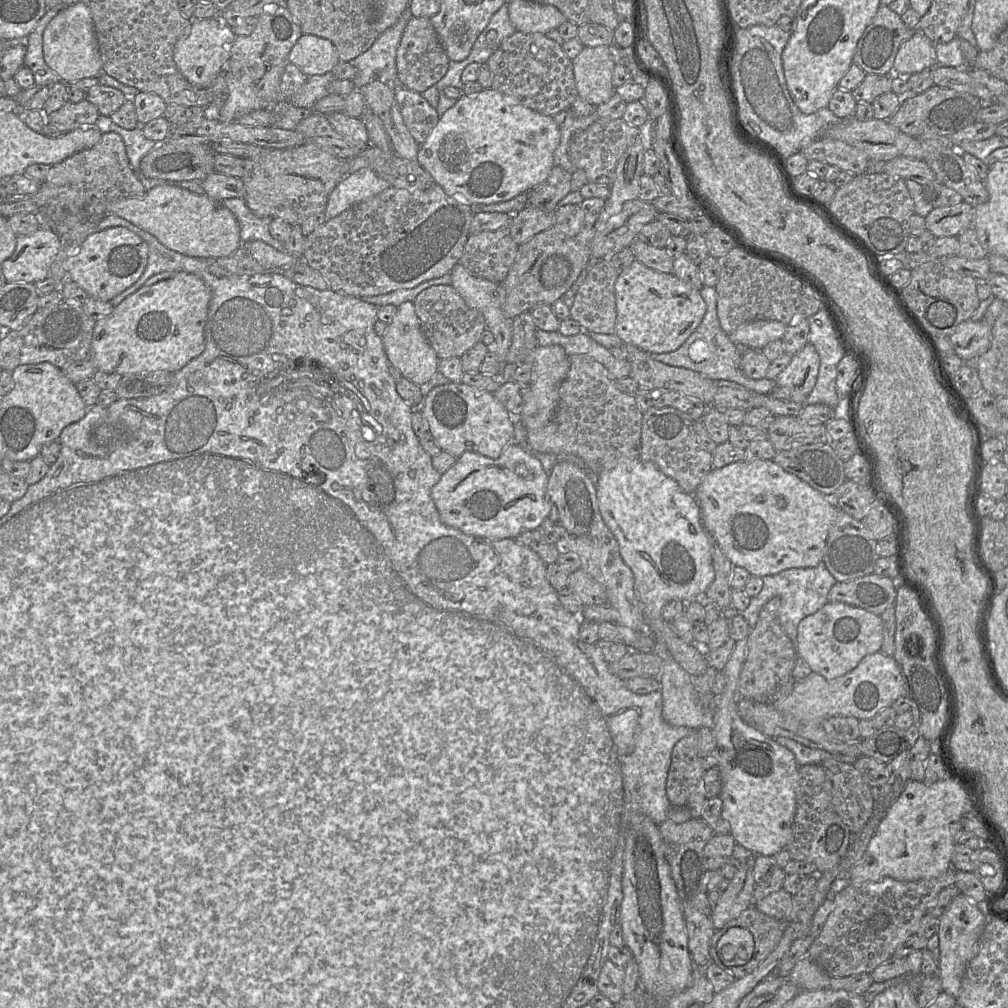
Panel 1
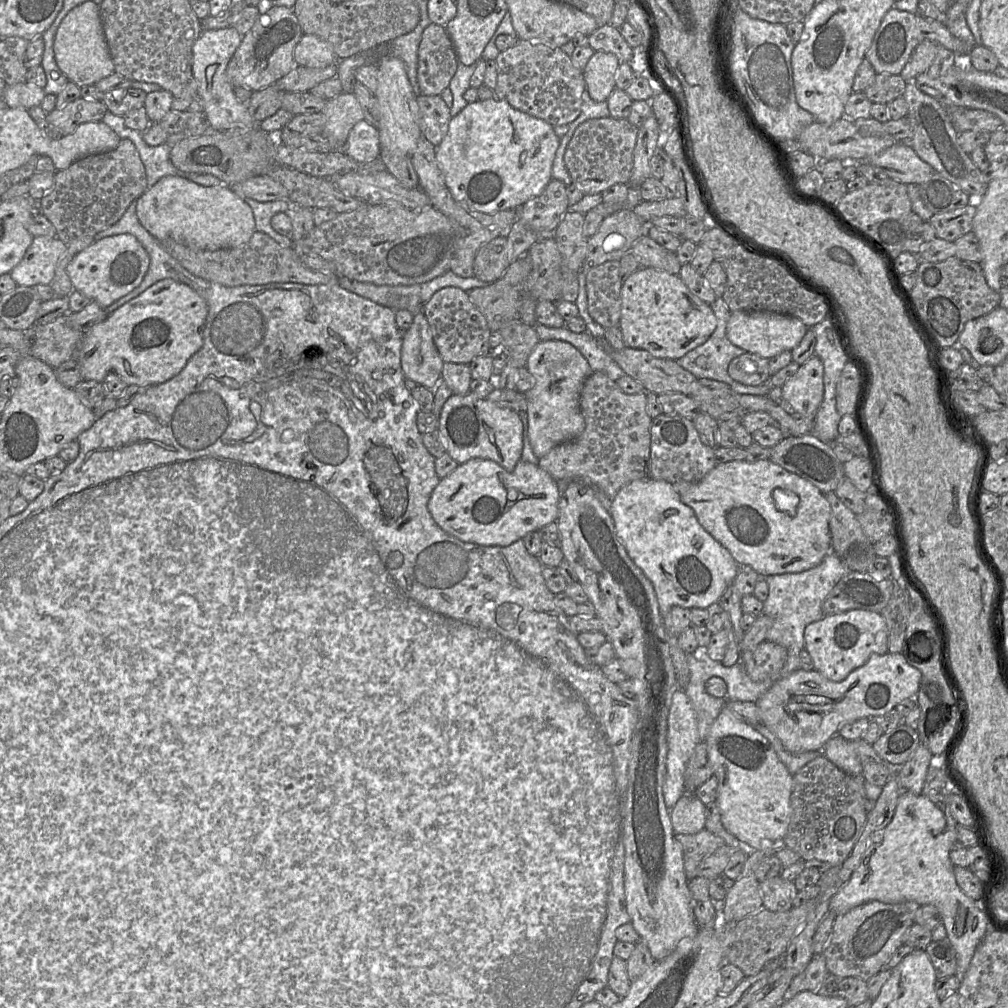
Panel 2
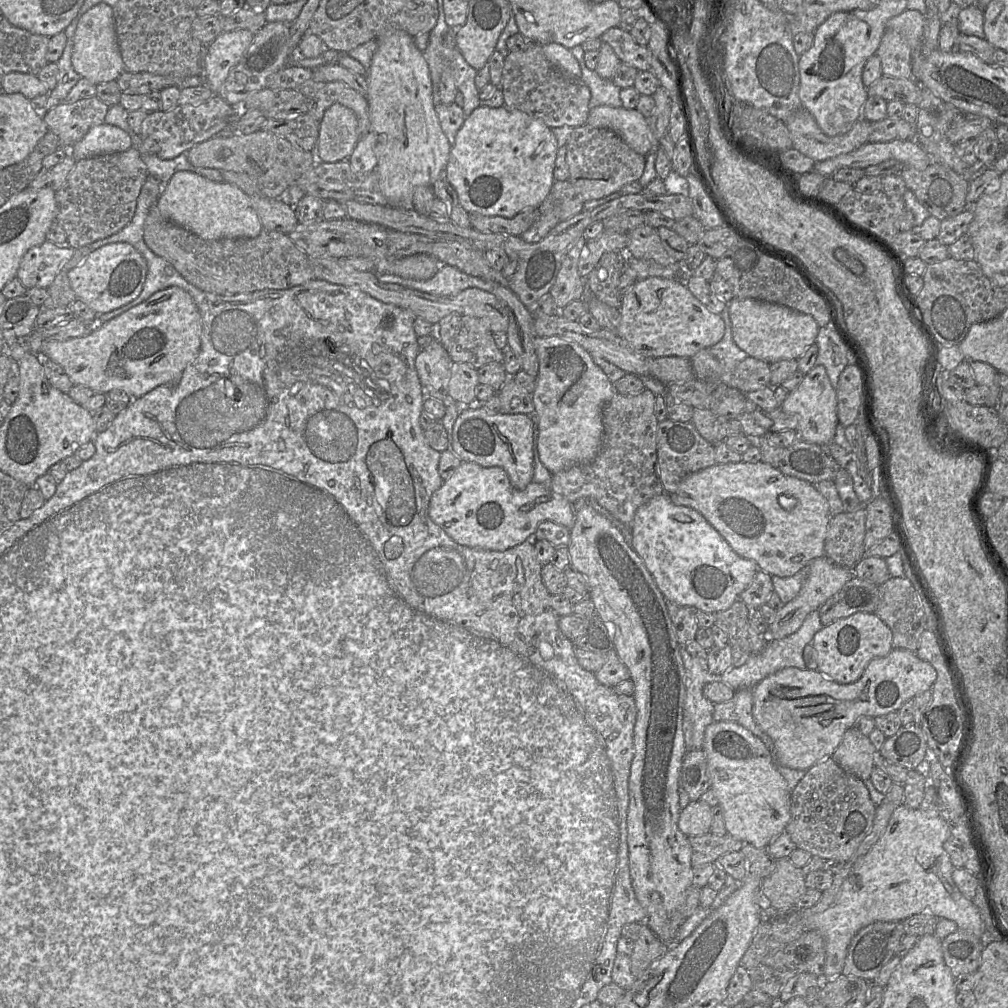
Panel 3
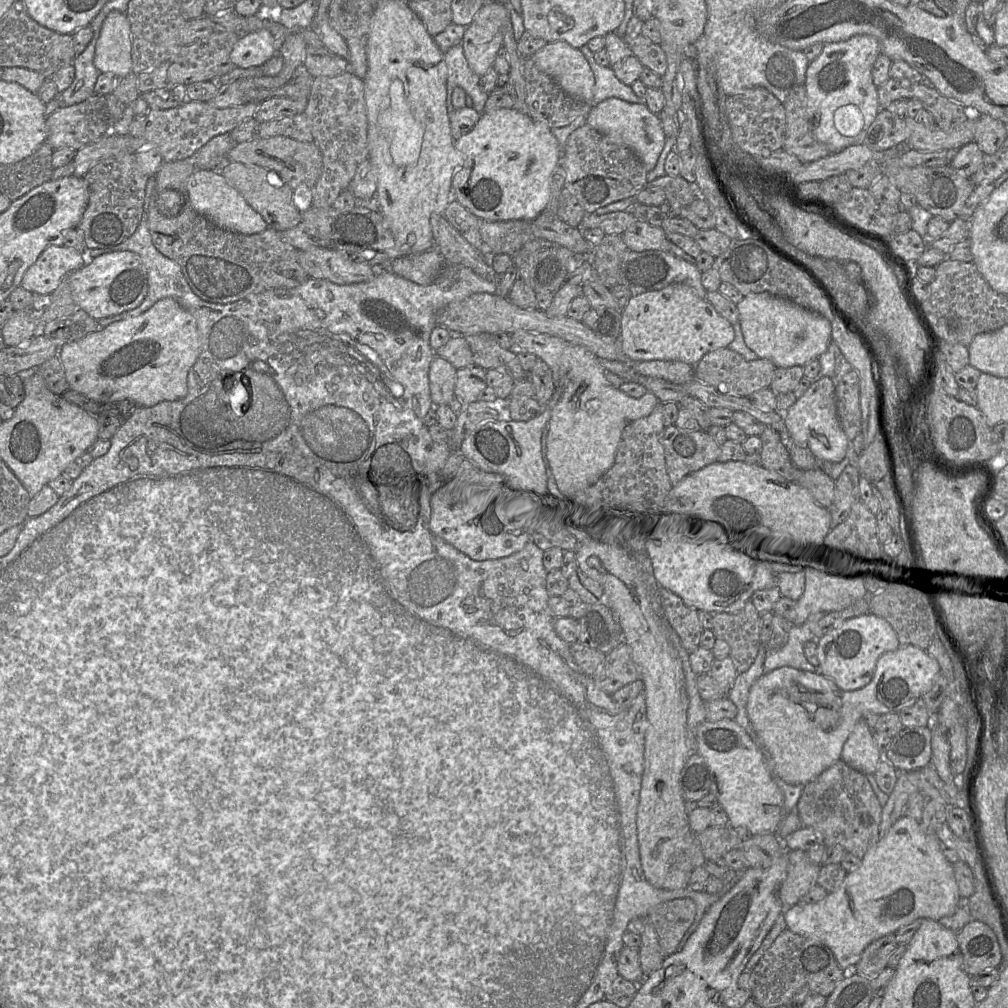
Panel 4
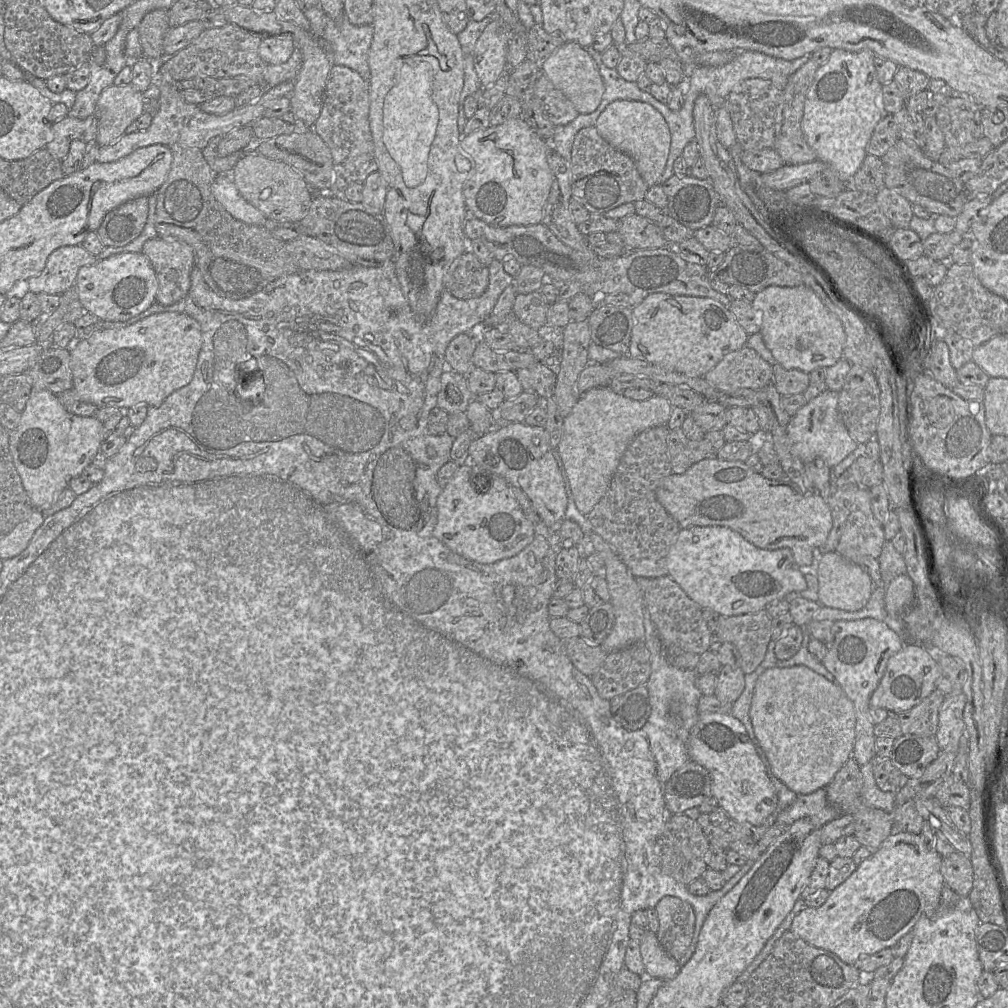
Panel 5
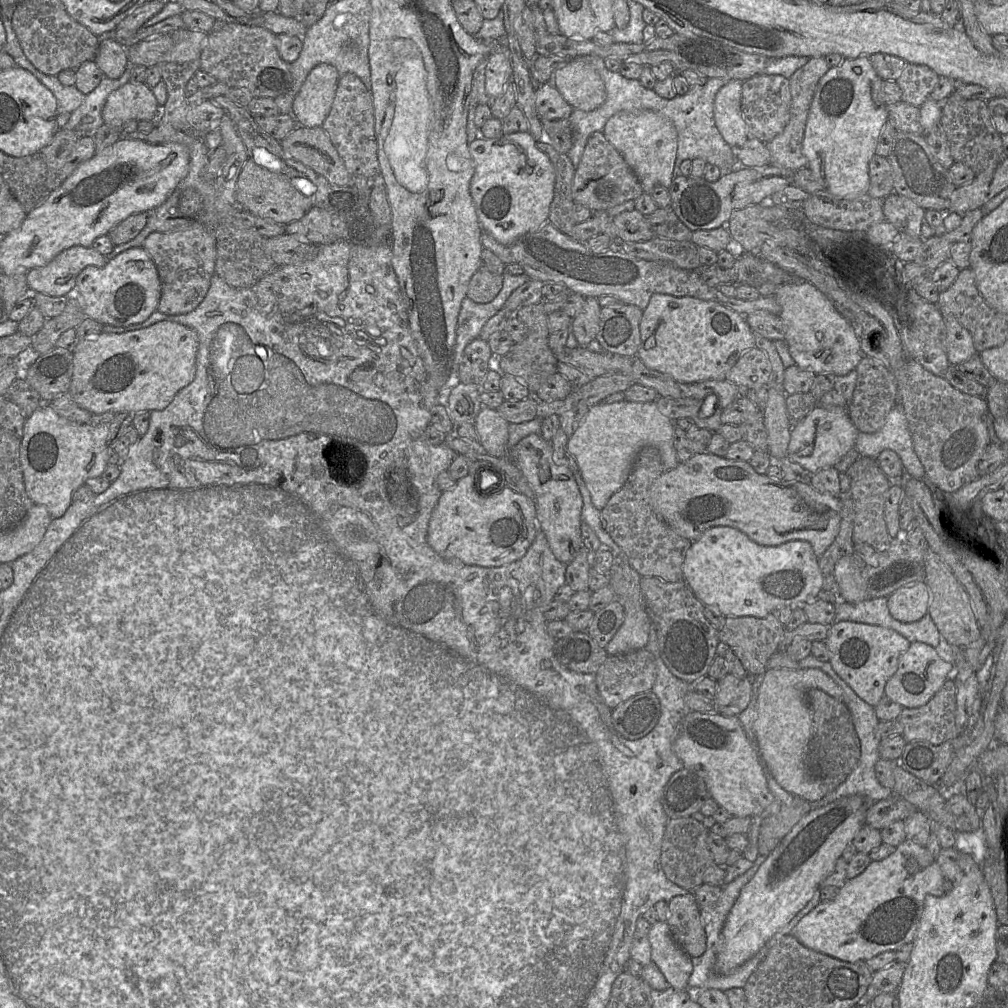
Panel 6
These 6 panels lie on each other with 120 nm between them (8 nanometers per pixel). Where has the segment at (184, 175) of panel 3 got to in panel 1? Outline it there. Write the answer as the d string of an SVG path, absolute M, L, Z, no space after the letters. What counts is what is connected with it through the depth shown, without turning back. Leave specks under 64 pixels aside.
M156 186L142 197L118 199L111 202L93 201L86 207L87 216L93 214L116 215L124 218L156 237L165 247L183 255L195 258L228 257L241 245L240 226L235 215L221 202L215 202L206 194L195 194L176 186Z

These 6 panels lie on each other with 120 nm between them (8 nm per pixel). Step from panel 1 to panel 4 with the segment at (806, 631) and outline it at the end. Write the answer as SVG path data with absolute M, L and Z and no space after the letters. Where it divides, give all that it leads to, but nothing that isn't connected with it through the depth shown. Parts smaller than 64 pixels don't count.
M872 613L850 618L816 641L819 673L843 691L854 691L866 686L873 677L879 657L900 647L891 625Z

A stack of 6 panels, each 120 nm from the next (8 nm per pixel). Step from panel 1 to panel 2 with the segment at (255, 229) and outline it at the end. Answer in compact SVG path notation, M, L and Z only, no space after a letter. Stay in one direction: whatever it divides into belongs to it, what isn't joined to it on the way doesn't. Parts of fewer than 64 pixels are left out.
M242 198L251 207L255 219L255 229L273 238L282 247L292 247L293 242L289 236L277 233L271 226L272 217L279 212L290 211L290 203L287 200L258 202L249 198Z

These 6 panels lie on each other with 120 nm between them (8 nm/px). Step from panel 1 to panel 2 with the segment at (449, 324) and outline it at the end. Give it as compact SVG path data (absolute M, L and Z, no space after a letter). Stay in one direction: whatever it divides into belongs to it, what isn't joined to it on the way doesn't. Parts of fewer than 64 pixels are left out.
M458 287L442 288L423 304L422 311L444 362L469 364L473 359L491 353L489 343L491 330L484 315L470 300L466 291Z

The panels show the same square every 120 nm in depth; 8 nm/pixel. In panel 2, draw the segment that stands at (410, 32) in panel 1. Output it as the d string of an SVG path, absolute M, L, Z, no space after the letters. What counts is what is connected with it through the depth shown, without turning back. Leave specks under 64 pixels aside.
M431 23L422 32L418 47L417 81L421 95L440 96L448 88L457 68L457 55L445 27Z

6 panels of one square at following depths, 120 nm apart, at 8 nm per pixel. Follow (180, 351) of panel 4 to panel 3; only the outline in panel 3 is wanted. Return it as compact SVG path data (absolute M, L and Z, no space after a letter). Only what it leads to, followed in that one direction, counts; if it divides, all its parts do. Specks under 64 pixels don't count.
M172 286L158 291L144 302L130 308L104 324L96 324L87 335L66 341L50 341L37 353L63 367L73 385L82 385L106 394L120 389L133 398L140 398L161 385L175 385L184 370L194 361L201 348L201 317L192 297Z

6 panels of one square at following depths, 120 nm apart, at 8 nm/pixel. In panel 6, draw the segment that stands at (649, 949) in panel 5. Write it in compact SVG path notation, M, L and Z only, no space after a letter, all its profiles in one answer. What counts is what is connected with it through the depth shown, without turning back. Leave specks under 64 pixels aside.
M667 922L653 924L648 939L652 962L663 973L670 987L678 991L688 990L692 960L673 939Z

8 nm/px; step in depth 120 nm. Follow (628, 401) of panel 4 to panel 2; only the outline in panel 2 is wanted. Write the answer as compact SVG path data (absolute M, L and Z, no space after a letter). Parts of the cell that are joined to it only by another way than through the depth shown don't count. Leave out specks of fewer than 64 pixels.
M560 340L539 341L529 355L527 369L534 377L533 387L527 391L528 434L534 454L541 458L559 444L576 439L585 429L580 409L580 394L585 380L593 372L582 353L572 344Z

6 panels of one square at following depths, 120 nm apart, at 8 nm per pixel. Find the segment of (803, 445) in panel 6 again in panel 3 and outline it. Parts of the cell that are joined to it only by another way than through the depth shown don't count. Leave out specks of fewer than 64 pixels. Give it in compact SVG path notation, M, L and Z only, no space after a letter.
M815 365L804 378L800 385L789 392L782 402L780 409L786 413L797 415L797 432L800 439L818 445L830 445L829 454L841 468L845 468L850 454L838 444L833 443L836 427L839 423L837 416L837 396L836 389L832 386L826 369L823 365Z

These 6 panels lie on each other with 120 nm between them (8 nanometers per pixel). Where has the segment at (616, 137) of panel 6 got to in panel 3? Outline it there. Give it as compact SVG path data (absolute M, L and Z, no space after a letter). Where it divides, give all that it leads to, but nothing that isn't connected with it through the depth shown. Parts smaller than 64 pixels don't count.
M597 106L588 113L587 124L615 132L631 149L646 157L660 145L651 133L647 119L636 109Z

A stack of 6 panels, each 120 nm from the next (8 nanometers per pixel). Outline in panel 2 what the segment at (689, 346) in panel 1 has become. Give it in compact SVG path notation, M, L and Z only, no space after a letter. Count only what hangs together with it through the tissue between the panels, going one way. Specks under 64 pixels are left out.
M717 297L717 299L709 305L711 306L717 318L717 326L715 331L711 334L711 336L705 343L700 346L697 346L696 348L686 353L683 357L677 359L677 363L681 367L692 373L697 379L706 378L724 382L739 395L750 394L768 396L769 391L774 387L769 381L758 386L750 386L734 380L729 375L728 366L731 360L744 354L746 351L732 344L727 337L727 323L731 312L724 300L721 297Z

